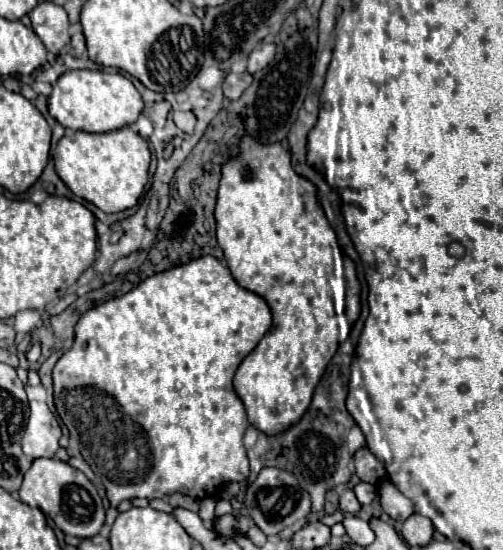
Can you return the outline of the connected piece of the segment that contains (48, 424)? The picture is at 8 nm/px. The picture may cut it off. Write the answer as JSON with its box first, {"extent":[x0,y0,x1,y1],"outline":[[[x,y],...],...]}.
{"extent":[22,401,62,459],"outline":[[[30,401],[30,419],[22,437],[22,449],[30,459],[54,457],[62,431],[58,419],[50,413],[46,403]]]}

